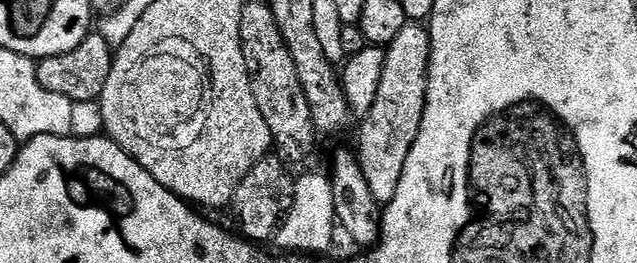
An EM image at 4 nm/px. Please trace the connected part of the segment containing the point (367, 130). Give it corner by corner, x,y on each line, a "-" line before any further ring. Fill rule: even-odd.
408,23
392,43
385,46
383,75
380,76
379,91
376,101
366,117
361,118
362,130
358,133
358,149
356,156
364,171
364,183
368,183
368,191
372,191
372,199
384,207
396,195
396,187
400,187
400,175
404,175
404,163
408,163
408,151
412,151
412,143
416,143
416,135
420,131
420,123
424,119
426,106
426,88
428,87
428,67
430,66
430,31
425,24

